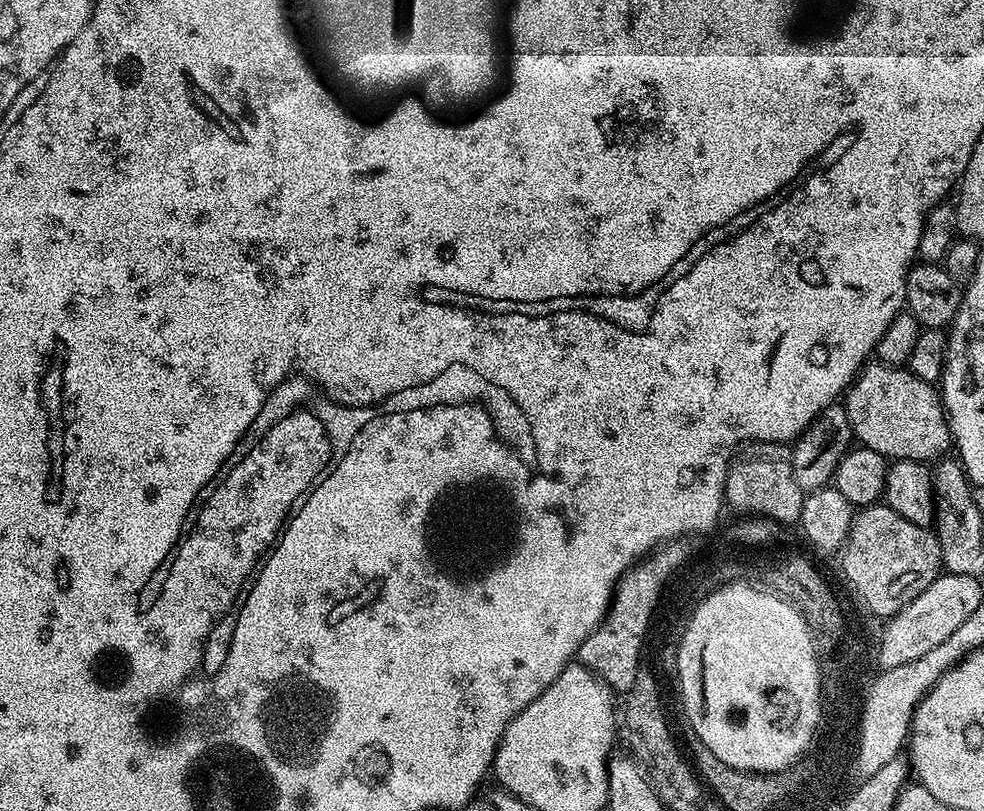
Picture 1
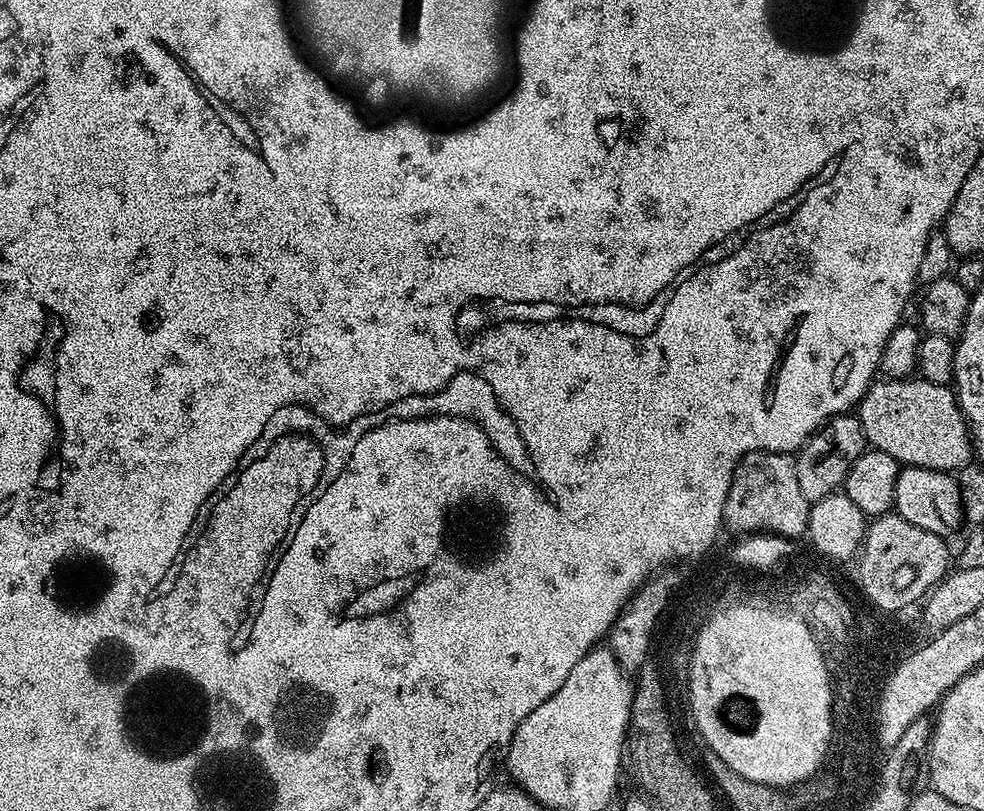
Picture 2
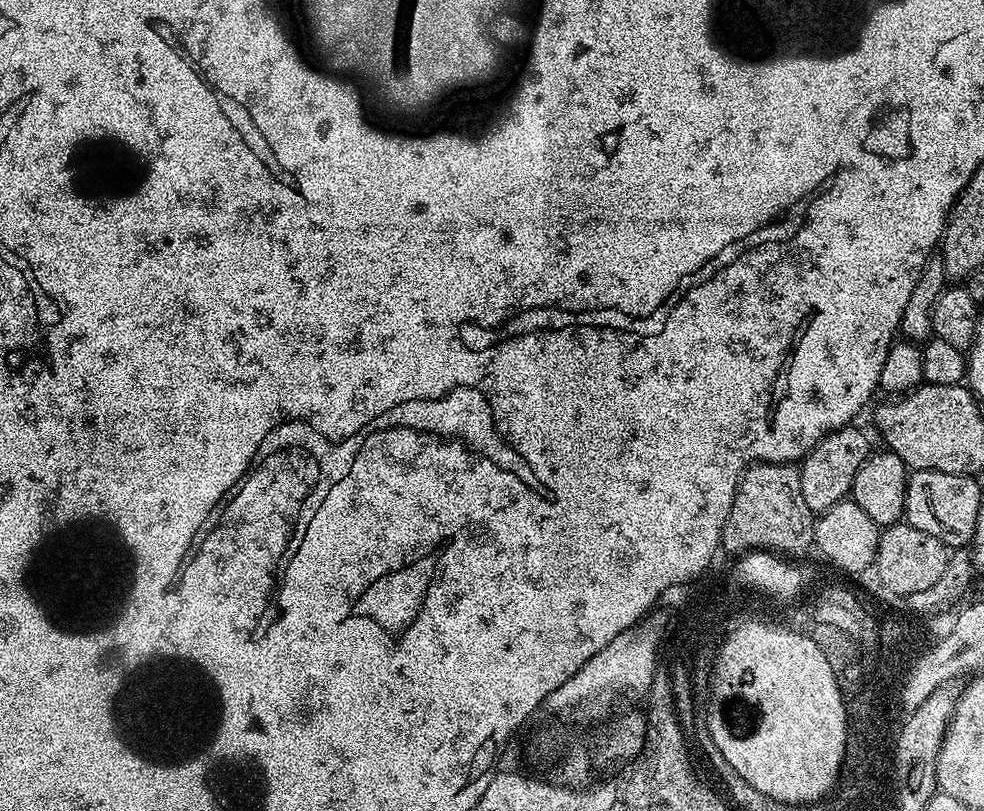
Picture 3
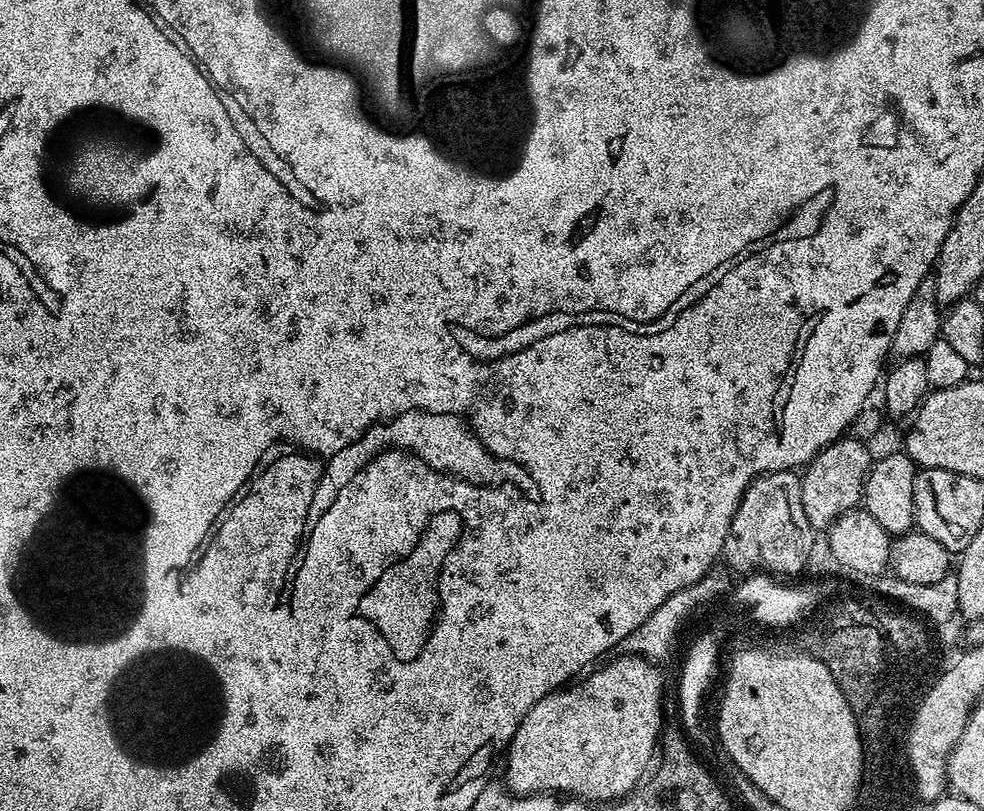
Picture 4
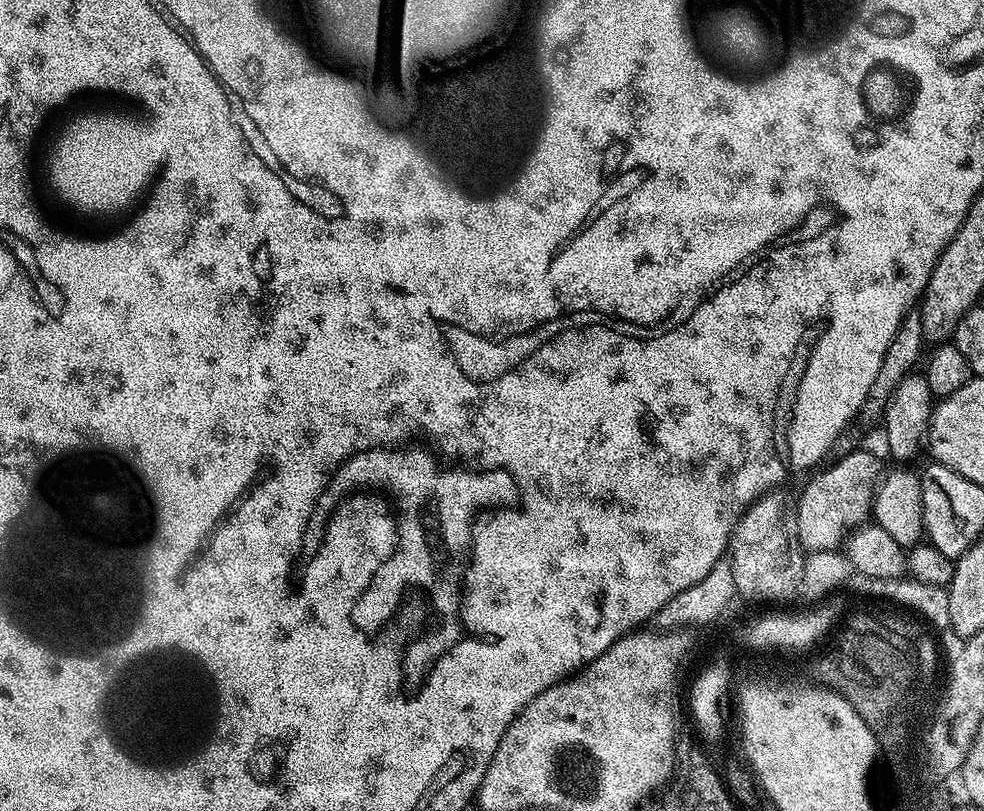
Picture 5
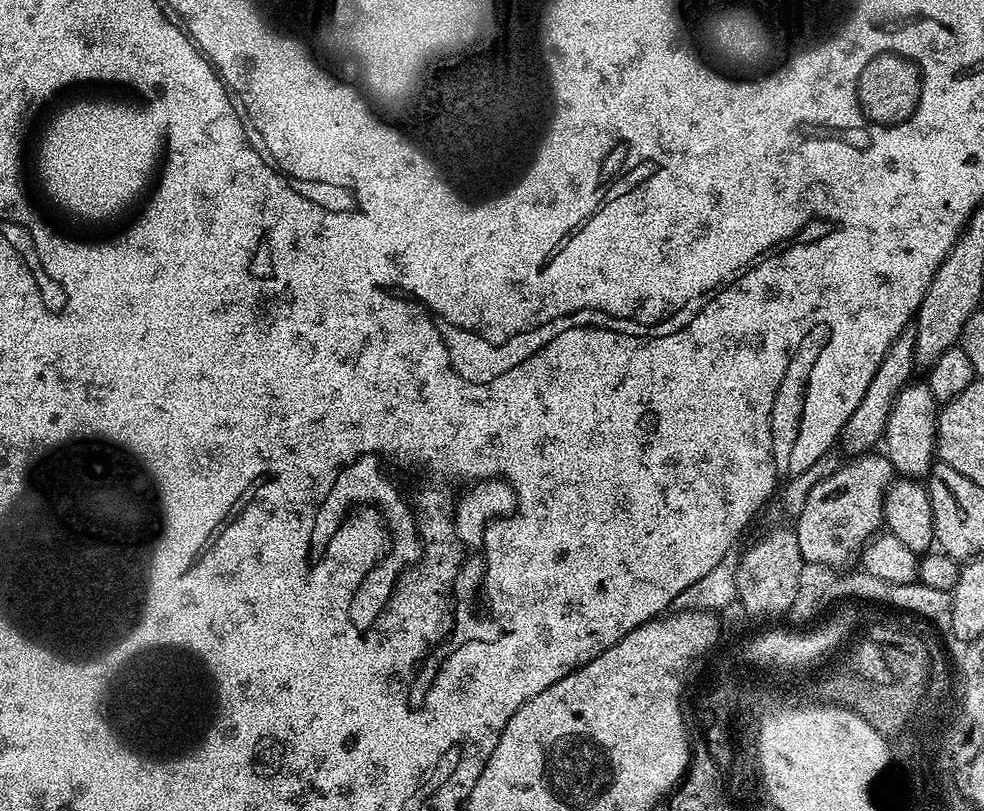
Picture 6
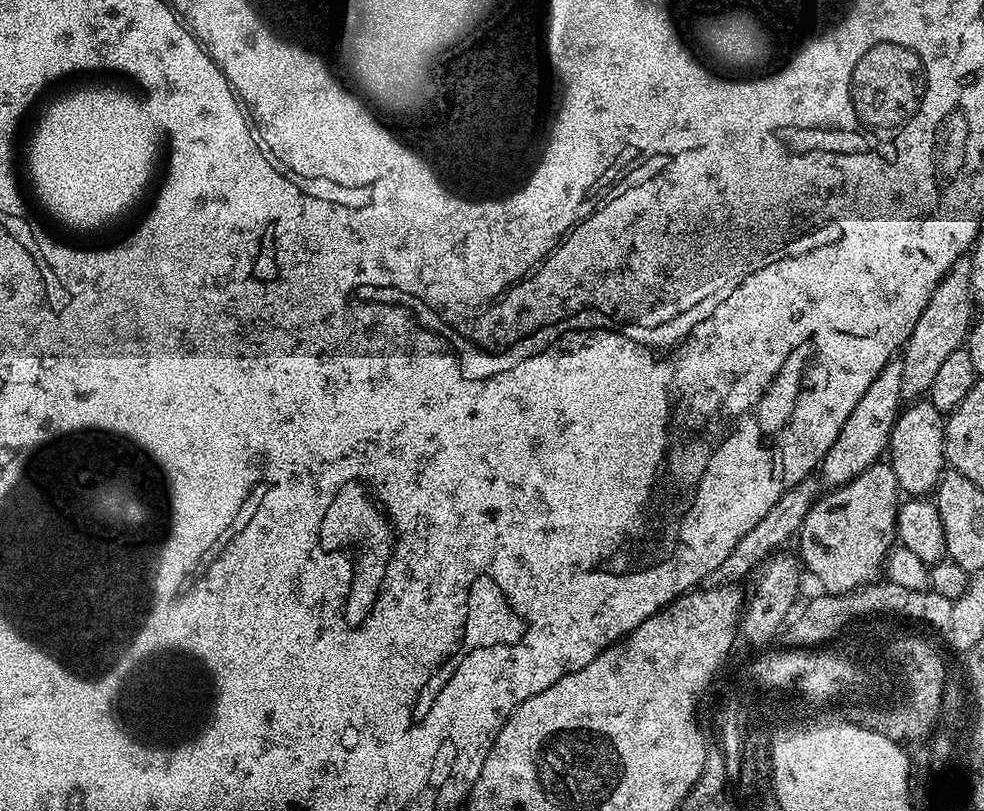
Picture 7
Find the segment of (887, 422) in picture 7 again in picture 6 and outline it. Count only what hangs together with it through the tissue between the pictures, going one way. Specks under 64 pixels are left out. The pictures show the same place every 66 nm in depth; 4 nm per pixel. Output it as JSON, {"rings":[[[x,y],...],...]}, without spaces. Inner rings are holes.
{"rings":[[[909,326],[902,330],[902,334],[898,334],[898,338],[894,338],[890,350],[886,350],[886,358],[882,358],[878,370],[874,370],[874,378],[870,378],[870,386],[866,386],[866,394],[862,402],[858,402],[858,410],[850,414],[844,431],[840,434],[839,445],[849,457],[871,453],[875,449],[872,447],[881,443],[886,422],[890,418],[892,401],[905,384],[913,379],[912,370],[916,367],[916,330],[915,327]]]}

